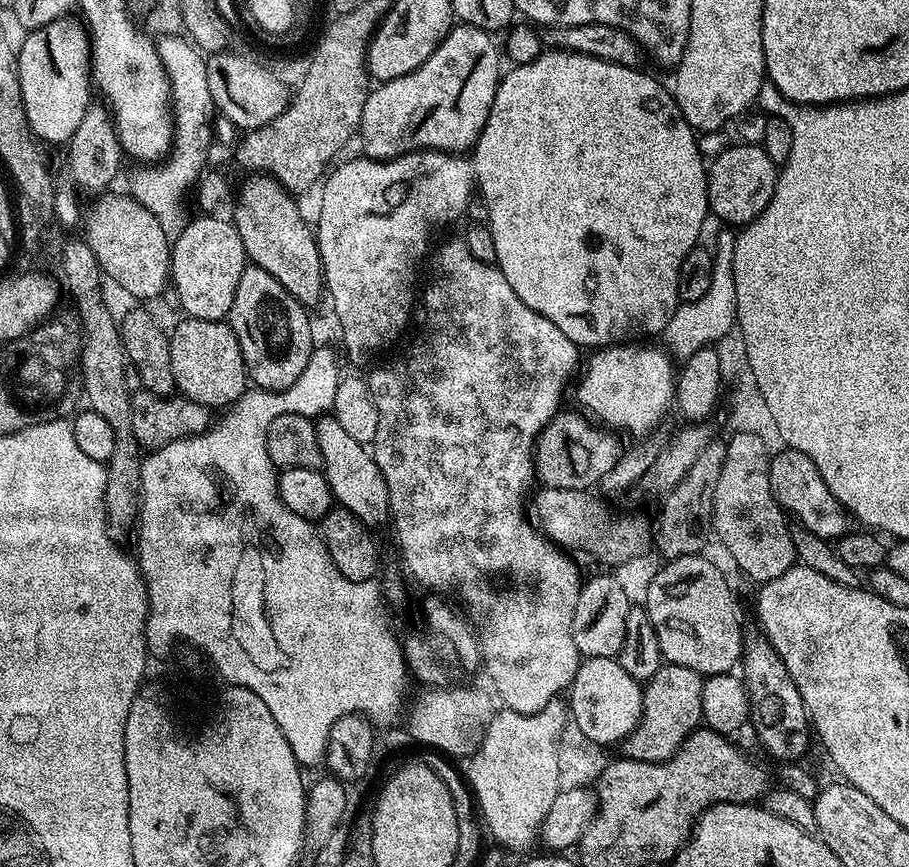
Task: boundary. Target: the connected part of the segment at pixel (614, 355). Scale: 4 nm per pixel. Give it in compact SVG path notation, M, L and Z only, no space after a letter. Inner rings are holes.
M621 342L595 349L592 357L583 361L575 381L579 411L601 425L611 426L617 433L644 436L654 431L668 407L673 407L678 368L663 347L655 348L652 344L655 343Z

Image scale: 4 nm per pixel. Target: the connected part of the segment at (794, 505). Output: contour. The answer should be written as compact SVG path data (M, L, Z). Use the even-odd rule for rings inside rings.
M785 447L771 457L770 486L785 513L790 514L799 527L820 539L839 541L840 537L848 535L853 527L854 521L848 515L846 506L842 506L842 502L838 502L838 498L830 494L830 486L826 486L826 482L822 482L822 474L818 474L818 466L814 466L814 462L810 462L810 458L802 454L802 450Z

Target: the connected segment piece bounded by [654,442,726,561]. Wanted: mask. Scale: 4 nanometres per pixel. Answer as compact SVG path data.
M713 442L698 454L698 462L686 470L686 478L678 482L663 497L664 505L660 508L656 520L654 516L654 548L664 555L665 561L683 556L695 556L703 553L704 543L713 531L712 507L714 490L718 490L718 478L722 475L722 462L726 462L726 443Z

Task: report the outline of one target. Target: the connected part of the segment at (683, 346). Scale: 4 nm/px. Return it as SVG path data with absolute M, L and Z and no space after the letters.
M731 231L728 232L722 233L717 238L716 244L714 243L716 261L714 262L714 278L710 278L710 290L706 290L702 298L677 304L670 322L664 327L662 340L665 342L663 343L677 361L683 362L686 358L690 358L694 350L715 345L730 329L737 327L736 287L732 265L732 251L736 237Z

